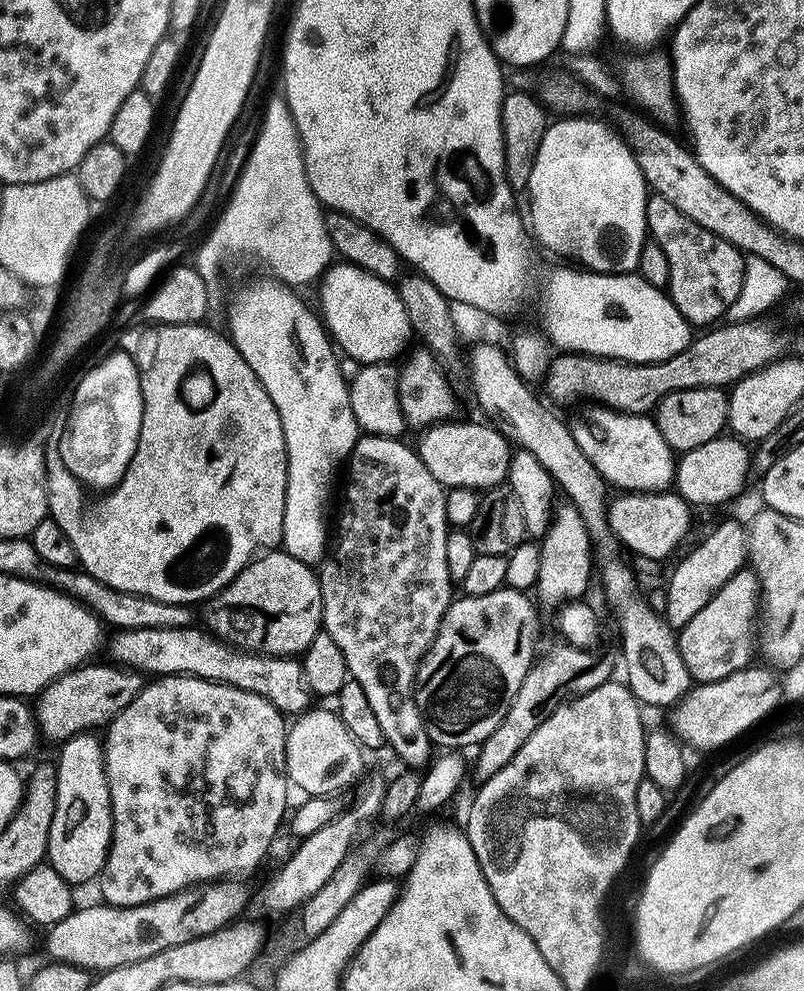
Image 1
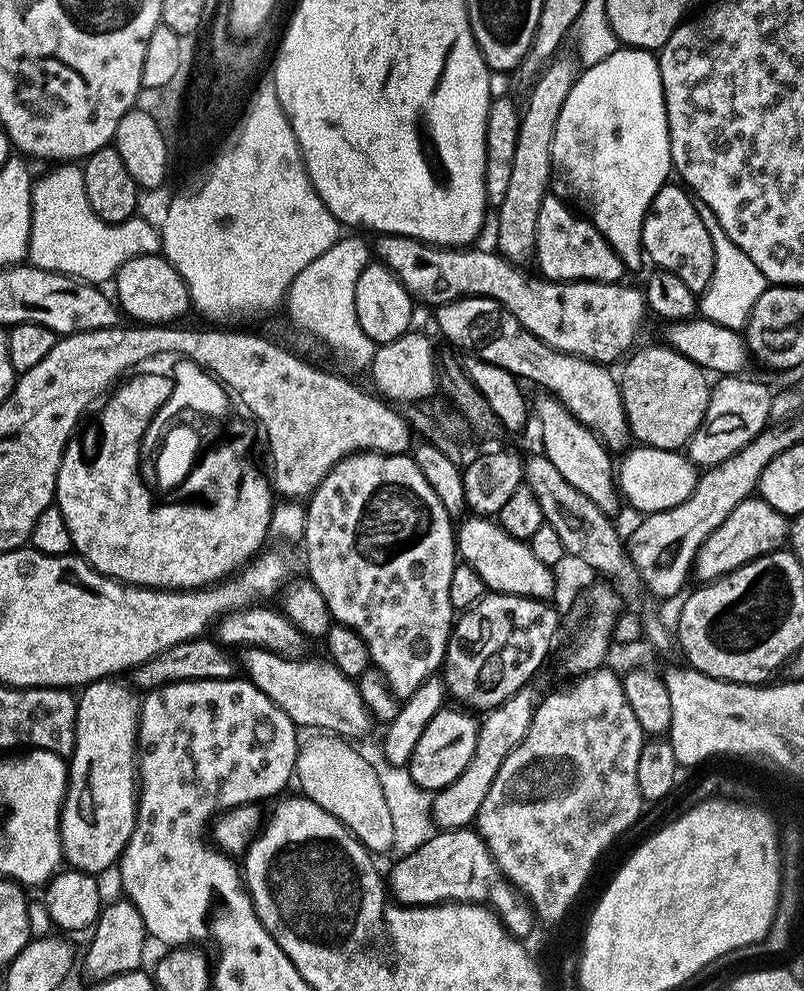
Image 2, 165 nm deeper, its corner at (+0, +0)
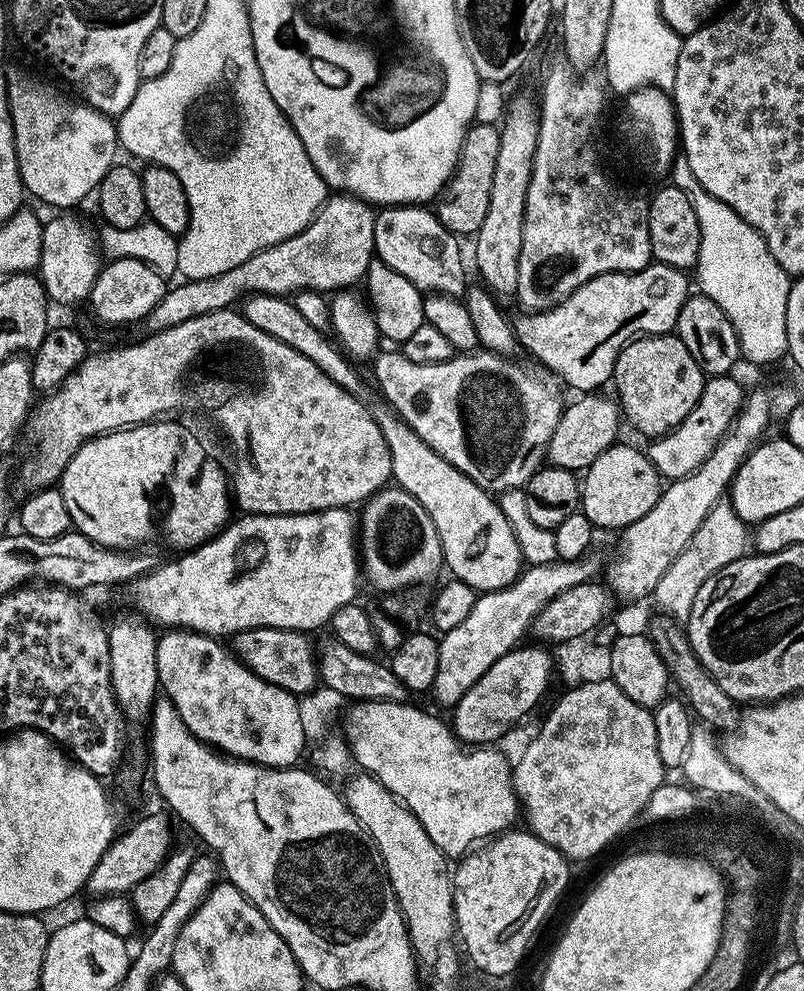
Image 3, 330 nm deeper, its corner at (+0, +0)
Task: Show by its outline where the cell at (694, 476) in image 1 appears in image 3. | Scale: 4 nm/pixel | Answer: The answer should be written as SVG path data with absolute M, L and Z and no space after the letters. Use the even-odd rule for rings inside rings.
M617 442L599 456L582 476L580 502L586 518L597 529L623 530L638 522L658 502L662 491L662 477L647 455L628 444Z

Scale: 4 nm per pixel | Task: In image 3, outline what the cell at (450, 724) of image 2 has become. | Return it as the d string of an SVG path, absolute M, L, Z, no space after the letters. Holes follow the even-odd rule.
M526 645L513 648L494 662L458 703L453 705L454 716L450 719L450 726L461 743L469 746L488 746L497 743L543 696L550 674L553 675L554 672L553 655L543 645Z

